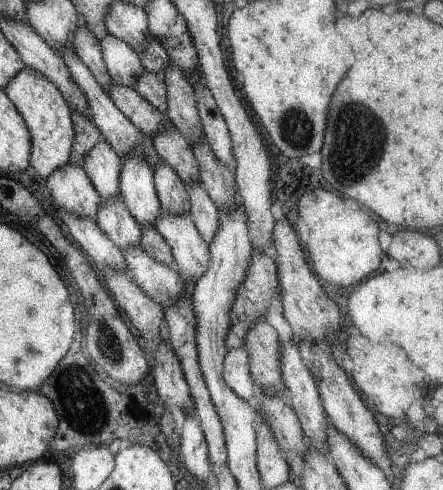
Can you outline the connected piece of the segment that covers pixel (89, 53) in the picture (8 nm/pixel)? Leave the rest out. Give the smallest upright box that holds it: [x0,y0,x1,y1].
[71,20,112,92]

